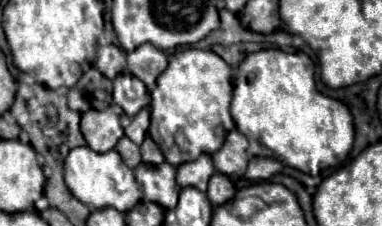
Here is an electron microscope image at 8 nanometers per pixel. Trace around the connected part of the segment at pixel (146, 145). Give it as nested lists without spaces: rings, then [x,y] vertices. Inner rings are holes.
[[[146,136],[142,142],[142,160],[146,164],[162,164],[164,162],[164,154],[160,152],[160,148],[156,146],[156,142],[150,136]]]

